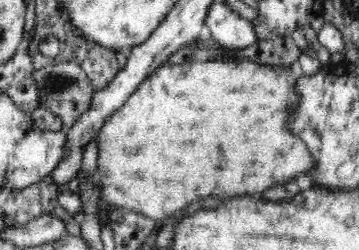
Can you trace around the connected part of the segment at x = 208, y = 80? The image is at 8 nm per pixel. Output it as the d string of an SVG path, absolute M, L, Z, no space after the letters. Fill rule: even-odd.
M231 58L227 60L218 59L207 62L187 62L185 64L164 65L157 69L143 80L133 94L125 101L119 110L116 110L100 128L97 140L97 200L107 202L111 206L133 210L155 220L163 220L171 216L173 212L179 212L193 204L197 198L203 196L241 196L241 194L259 194L273 184L283 184L289 178L297 179L303 172L311 171L314 168L314 161L307 145L301 139L291 136L287 131L287 106L296 103L297 93L295 93L295 80L297 80L299 70L297 67L289 69L279 69L274 65L260 65L246 59ZM207 148L231 148L229 152L211 152Z

